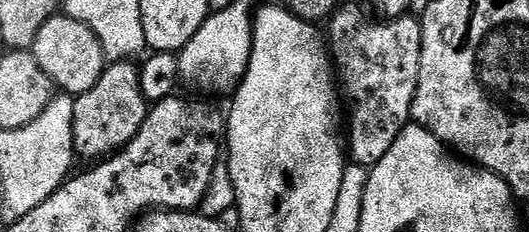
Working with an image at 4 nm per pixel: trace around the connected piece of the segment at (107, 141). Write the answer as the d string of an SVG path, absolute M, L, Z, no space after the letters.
M113 62L82 96L73 100L73 150L78 157L97 162L130 144L149 117L150 101L141 89L141 70L133 62Z

